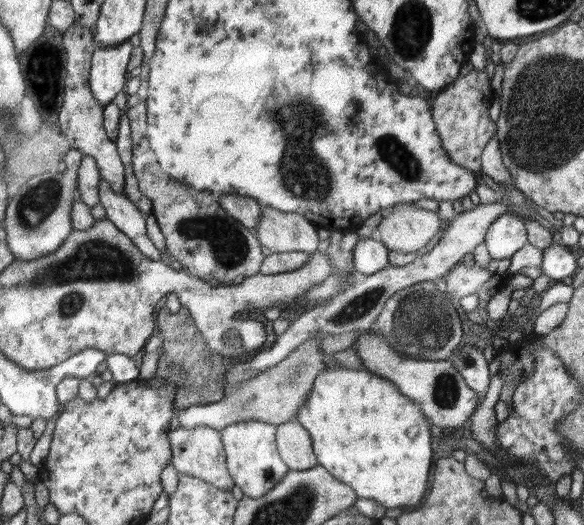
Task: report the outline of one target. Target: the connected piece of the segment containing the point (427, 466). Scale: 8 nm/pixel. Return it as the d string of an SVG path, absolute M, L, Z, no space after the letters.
M345 366L338 367L337 370L328 368L327 371L319 373L315 377L311 393L309 393L309 399L307 403L301 407L301 411L297 413L295 419L307 430L311 437L312 449L316 456L319 466L322 466L335 480L341 481L345 485L349 485L357 498L369 499L375 501L386 509L411 509L420 505L421 499L425 497L427 493L427 481L429 481L429 471L431 471L431 461L433 461L433 447L431 447L431 433L429 425L427 425L426 418L423 413L417 409L417 405L404 396L396 385L393 385L387 378L383 378L379 375L366 370L358 370L347 368Z

